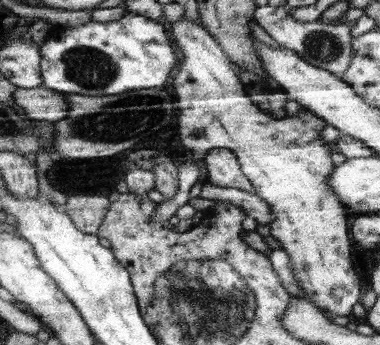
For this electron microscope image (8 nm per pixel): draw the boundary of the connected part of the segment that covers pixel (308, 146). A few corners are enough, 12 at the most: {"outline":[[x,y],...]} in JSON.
{"outline":[[185,17],[178,133],[198,165],[230,149],[270,235],[321,311],[361,279],[322,119],[274,119]]}

